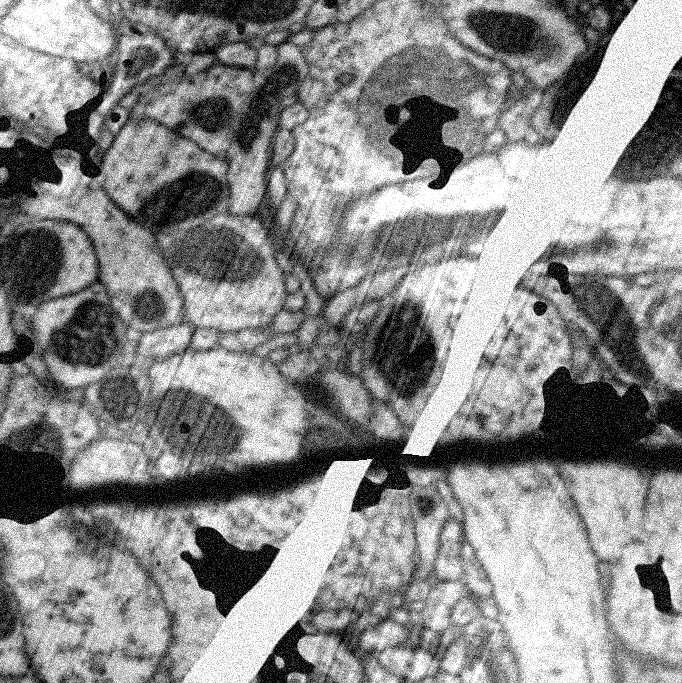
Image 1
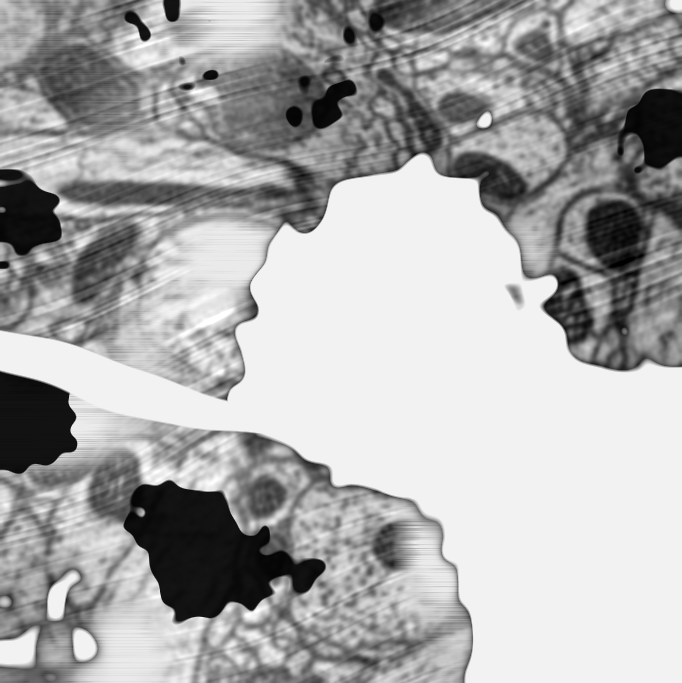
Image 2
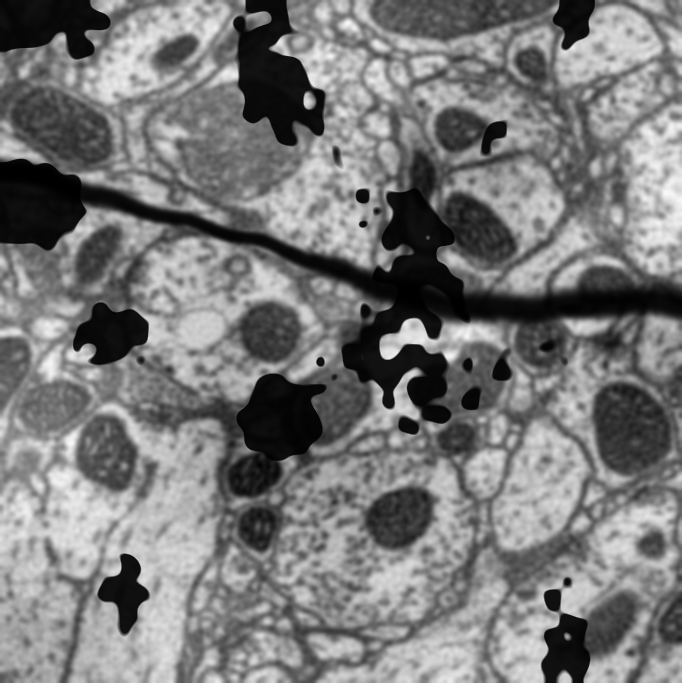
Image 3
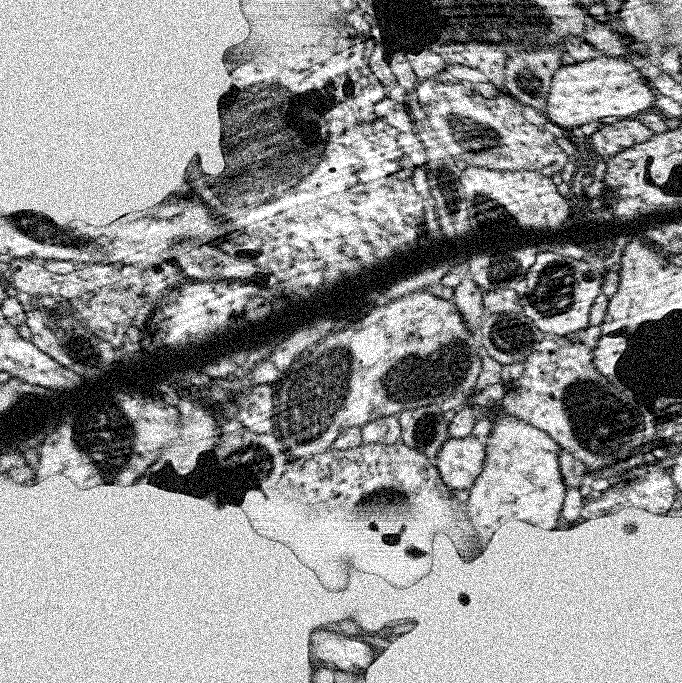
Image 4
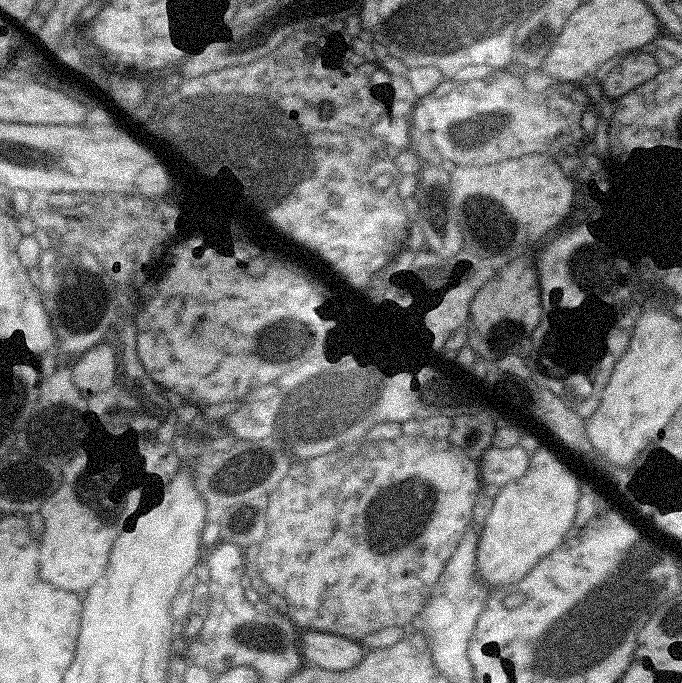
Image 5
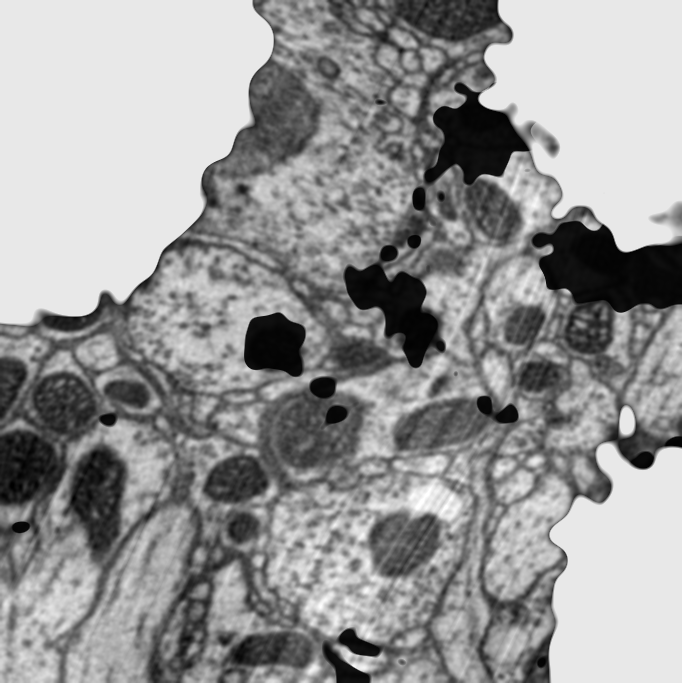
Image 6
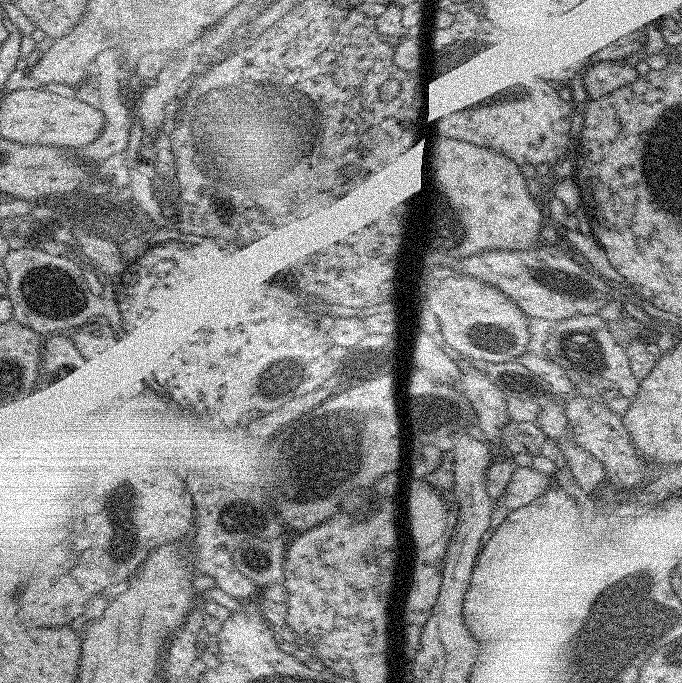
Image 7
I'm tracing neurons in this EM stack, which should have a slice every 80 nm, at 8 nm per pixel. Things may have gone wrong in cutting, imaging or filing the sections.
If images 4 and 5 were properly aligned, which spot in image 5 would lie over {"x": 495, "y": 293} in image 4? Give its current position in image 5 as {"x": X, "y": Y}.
{"x": 497, "y": 355}

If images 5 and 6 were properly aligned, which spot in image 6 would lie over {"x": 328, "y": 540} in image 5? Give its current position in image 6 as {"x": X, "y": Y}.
{"x": 338, "y": 555}

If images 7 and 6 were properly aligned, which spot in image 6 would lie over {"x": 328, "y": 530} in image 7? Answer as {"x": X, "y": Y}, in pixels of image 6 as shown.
{"x": 311, "y": 493}

